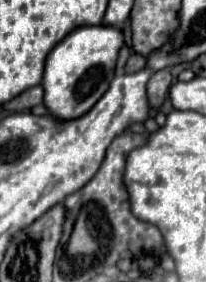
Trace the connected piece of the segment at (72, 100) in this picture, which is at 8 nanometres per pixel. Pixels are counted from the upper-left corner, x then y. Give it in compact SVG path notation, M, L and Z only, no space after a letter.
M83 25L71 31L59 45L53 47L45 63L43 103L47 109L59 119L75 119L87 113L107 91L111 79L115 77L115 63L123 43L123 31L111 25Z

